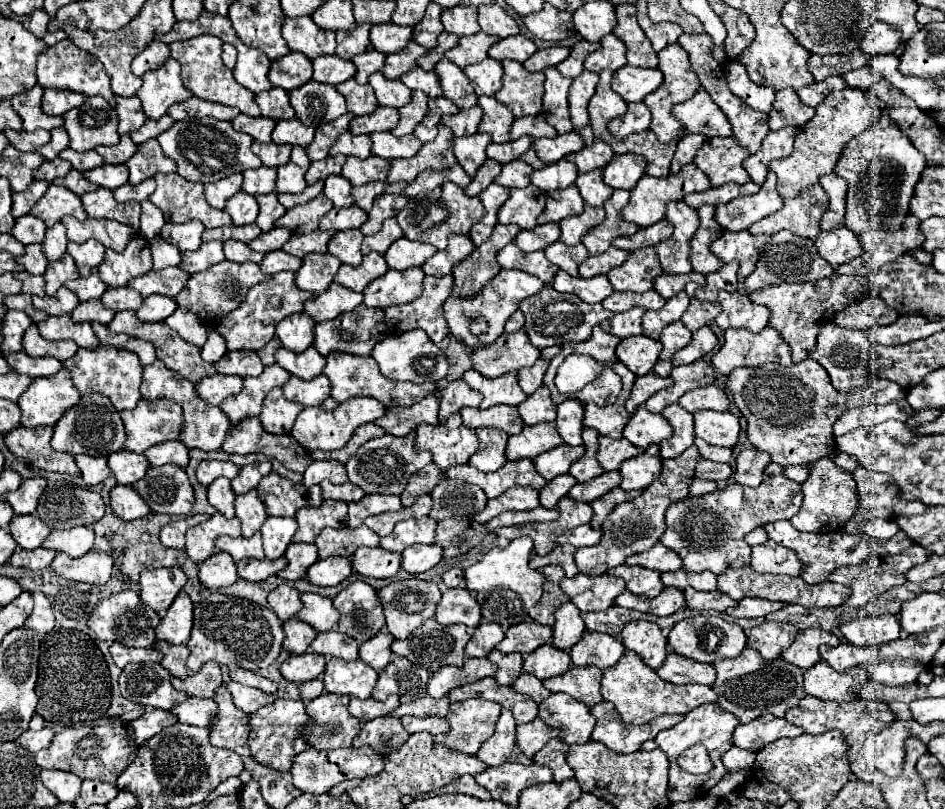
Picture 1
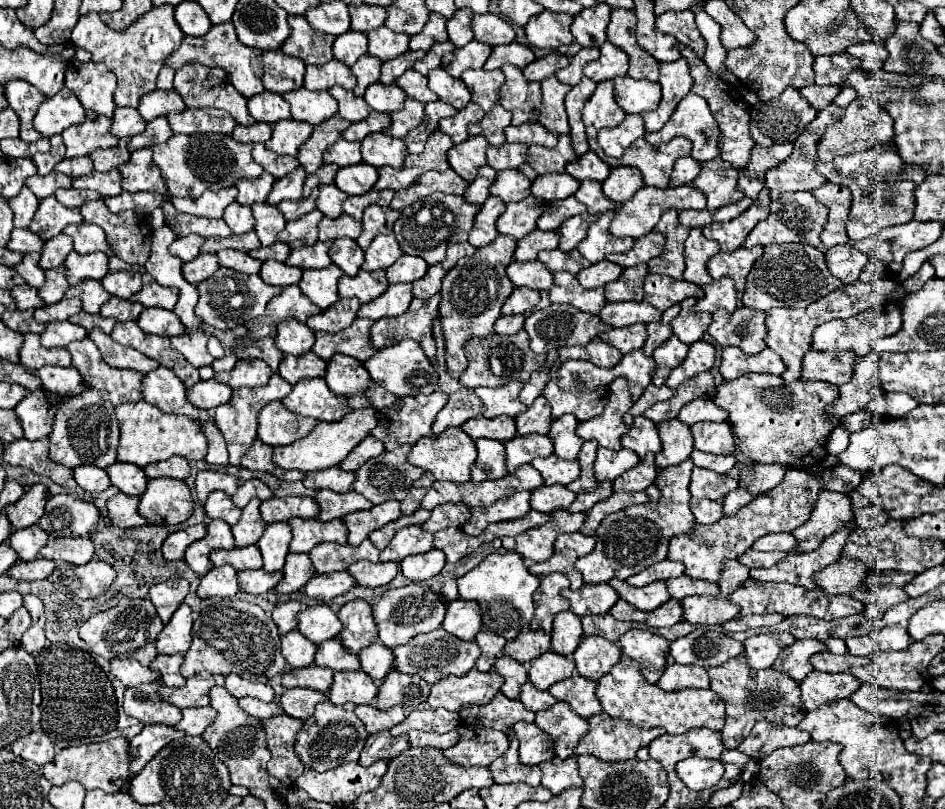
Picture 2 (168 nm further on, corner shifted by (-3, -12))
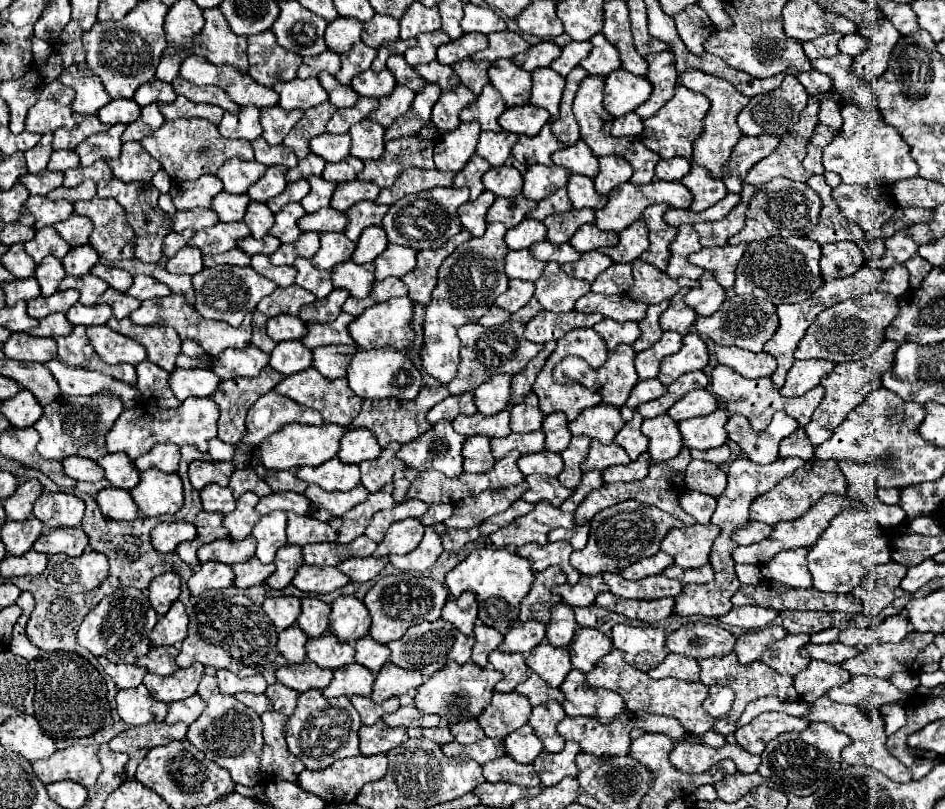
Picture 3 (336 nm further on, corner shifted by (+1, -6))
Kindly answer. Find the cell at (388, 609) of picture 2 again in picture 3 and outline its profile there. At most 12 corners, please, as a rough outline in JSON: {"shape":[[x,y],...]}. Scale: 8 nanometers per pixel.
{"shape":[[429,577],[379,579],[363,603],[369,635],[391,643],[437,621],[447,589]]}

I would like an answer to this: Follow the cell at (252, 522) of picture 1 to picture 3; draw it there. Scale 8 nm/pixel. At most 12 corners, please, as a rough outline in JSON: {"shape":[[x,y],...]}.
{"shape":[[243,493],[235,511],[223,515],[233,539],[245,539],[261,519],[259,497]]}

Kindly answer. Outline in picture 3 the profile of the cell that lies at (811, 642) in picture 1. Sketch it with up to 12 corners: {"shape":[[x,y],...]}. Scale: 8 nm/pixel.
{"shape":[[805,633],[785,635],[771,643],[761,661],[795,677],[809,665],[799,649]]}

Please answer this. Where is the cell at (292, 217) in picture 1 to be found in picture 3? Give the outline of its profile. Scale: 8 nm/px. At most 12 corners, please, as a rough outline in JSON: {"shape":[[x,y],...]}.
{"shape":[[299,203],[285,205],[275,215],[269,235],[295,243],[301,235],[297,219],[305,215]]}

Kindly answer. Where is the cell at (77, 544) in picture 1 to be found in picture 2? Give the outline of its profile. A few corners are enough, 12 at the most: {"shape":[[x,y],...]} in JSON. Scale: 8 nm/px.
{"shape":[[89,537],[53,539],[39,551],[51,561],[93,559]]}

